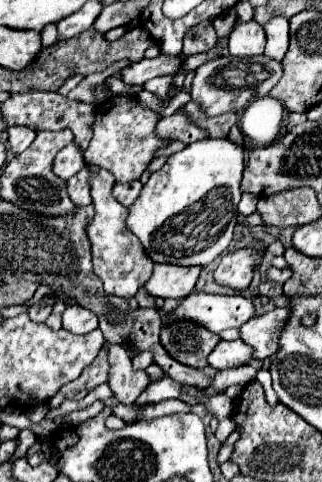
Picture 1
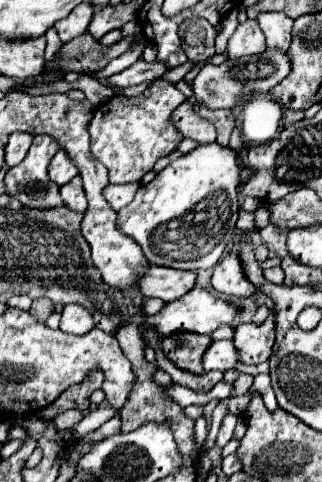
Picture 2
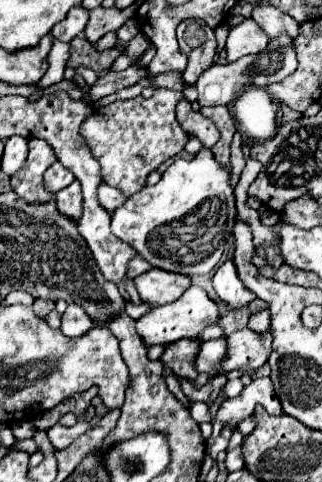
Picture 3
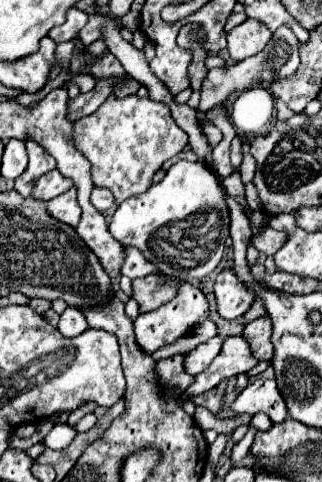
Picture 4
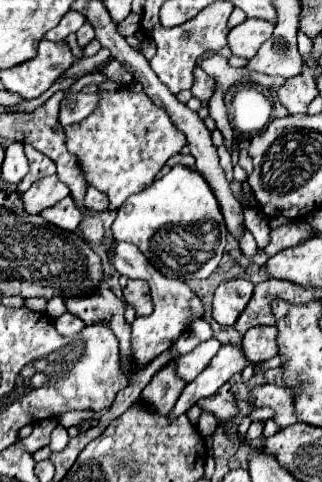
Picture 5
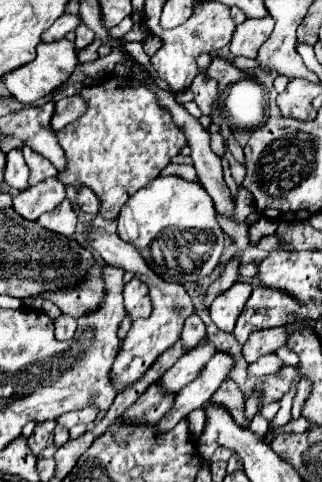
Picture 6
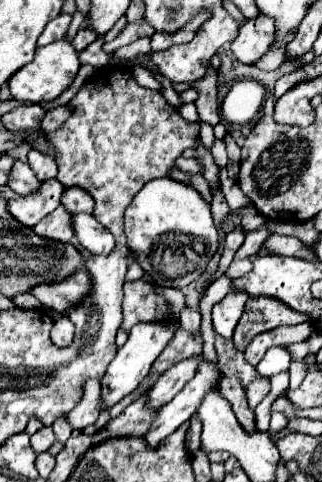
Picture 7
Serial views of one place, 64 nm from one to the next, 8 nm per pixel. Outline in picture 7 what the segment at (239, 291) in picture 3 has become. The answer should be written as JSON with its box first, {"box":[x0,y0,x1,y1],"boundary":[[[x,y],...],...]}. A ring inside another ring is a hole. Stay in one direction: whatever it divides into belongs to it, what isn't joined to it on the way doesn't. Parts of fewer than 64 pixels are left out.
{"box":[212,292,248,338],"boundary":[[[228,292],[226,298],[212,308],[212,324],[218,334],[224,338],[232,338],[232,332],[238,324],[238,318],[242,316],[244,304],[248,300],[246,292]]]}

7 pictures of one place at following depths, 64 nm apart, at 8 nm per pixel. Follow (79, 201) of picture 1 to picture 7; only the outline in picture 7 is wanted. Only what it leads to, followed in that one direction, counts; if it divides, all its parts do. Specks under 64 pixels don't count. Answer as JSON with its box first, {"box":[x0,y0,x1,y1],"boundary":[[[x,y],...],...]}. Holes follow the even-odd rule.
{"box":[34,204,74,242],"boundary":[[[60,204],[60,208],[56,208],[56,210],[50,212],[48,216],[44,216],[44,220],[40,220],[40,222],[34,226],[34,232],[36,232],[38,236],[46,236],[46,238],[52,238],[52,240],[68,242],[68,240],[74,236],[70,210]]]}

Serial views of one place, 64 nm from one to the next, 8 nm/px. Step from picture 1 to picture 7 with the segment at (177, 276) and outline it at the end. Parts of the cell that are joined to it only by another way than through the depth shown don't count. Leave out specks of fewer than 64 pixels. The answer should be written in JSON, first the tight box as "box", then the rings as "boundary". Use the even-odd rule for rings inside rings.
{"box":[122,280,166,332],"boundary":[[[144,280],[126,282],[124,284],[124,302],[122,302],[122,310],[124,310],[122,328],[126,332],[130,332],[130,328],[138,322],[158,320],[166,312],[166,308],[160,308],[160,304],[162,304],[160,298],[154,294],[154,290],[148,282],[144,282]]]}

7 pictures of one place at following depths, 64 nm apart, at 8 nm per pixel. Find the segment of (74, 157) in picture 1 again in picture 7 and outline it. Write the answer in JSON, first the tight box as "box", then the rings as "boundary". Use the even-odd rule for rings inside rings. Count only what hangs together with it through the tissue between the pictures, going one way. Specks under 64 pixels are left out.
{"box":[8,180,64,226],"boundary":[[[44,180],[32,196],[18,196],[8,202],[10,214],[24,226],[34,226],[46,214],[60,206],[60,196],[64,194],[64,186],[58,180]]]}

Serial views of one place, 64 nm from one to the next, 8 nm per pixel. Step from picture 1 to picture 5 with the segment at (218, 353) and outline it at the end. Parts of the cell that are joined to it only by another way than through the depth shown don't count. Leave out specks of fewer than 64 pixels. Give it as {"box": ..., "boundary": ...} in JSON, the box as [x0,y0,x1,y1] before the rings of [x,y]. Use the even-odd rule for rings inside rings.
{"box":[178,338,222,382],"boundary":[[[210,338],[206,342],[198,344],[192,352],[180,356],[178,358],[178,376],[184,378],[186,382],[192,382],[208,366],[212,356],[216,356],[220,346],[222,344],[216,338]]]}

